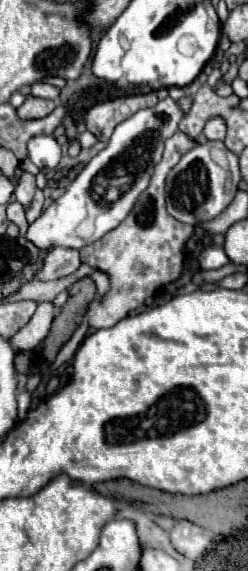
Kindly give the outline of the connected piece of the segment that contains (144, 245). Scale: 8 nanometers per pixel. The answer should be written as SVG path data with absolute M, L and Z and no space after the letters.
M177 131L169 141L165 141L163 159L153 171L151 183L137 199L135 207L127 219L109 231L105 237L97 239L93 245L81 249L81 261L109 277L109 291L103 297L97 297L87 309L87 323L91 329L113 327L131 311L143 307L145 299L155 295L163 285L177 281L185 269L185 243L193 235L193 225L185 225L169 217L165 209L165 177L177 165L177 161L197 145L191 137Z

